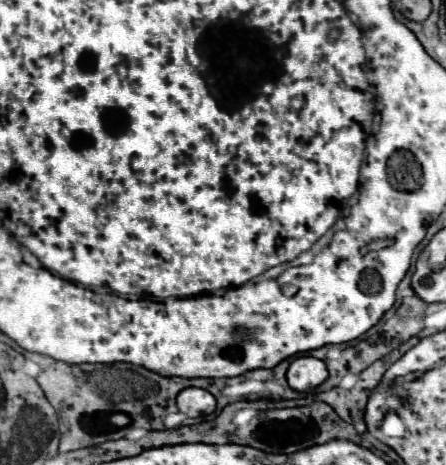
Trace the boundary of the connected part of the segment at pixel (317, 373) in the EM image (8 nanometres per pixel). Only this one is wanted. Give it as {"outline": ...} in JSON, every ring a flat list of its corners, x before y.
{"outline":[[313,356,295,358,287,370,287,382,297,392,309,392,327,380,327,368,323,360]]}

